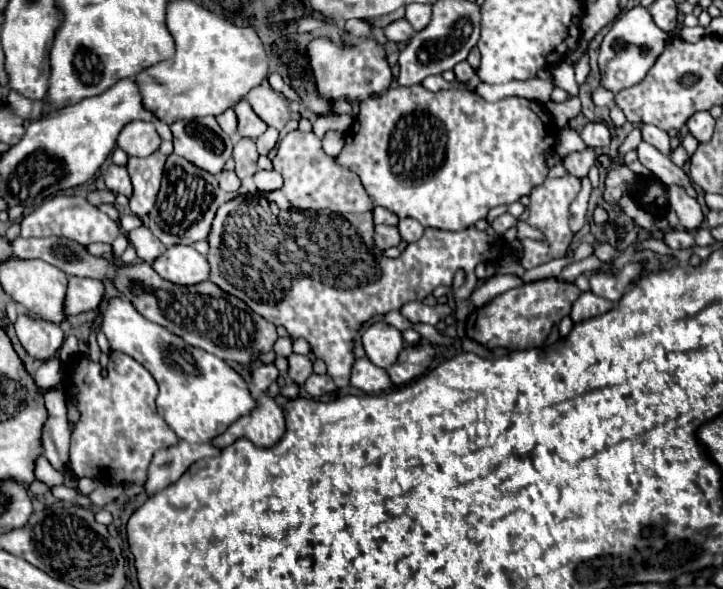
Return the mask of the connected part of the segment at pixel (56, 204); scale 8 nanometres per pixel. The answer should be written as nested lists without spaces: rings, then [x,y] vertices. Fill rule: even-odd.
[[[58,195],[42,203],[42,207],[34,209],[30,215],[26,215],[20,221],[24,237],[30,237],[30,233],[44,233],[44,235],[66,235],[68,239],[80,239],[82,245],[90,243],[112,243],[118,237],[118,223],[114,223],[106,213],[90,205],[84,197],[78,195]]]

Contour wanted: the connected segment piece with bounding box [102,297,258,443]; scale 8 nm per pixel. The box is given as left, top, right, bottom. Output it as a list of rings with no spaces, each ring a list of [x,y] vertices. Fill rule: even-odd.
[[[122,297],[110,299],[104,311],[102,331],[114,351],[130,355],[152,373],[160,387],[156,399],[158,413],[184,441],[206,443],[212,437],[224,433],[230,423],[242,415],[248,415],[258,405],[258,401],[250,395],[248,381],[238,371],[234,371],[216,355],[192,347],[184,339],[168,333],[168,329],[162,325],[140,317],[140,313],[132,309],[132,303],[124,301]]]

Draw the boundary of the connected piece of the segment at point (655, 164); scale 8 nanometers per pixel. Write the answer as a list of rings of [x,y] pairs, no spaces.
[[[640,141],[640,145],[636,147],[636,153],[638,153],[638,159],[640,163],[658,179],[662,181],[664,185],[680,185],[682,189],[686,189],[686,193],[690,197],[696,197],[696,189],[690,181],[690,177],[684,173],[682,167],[674,165],[672,159],[668,155],[662,155],[656,147],[648,145],[646,141]]]

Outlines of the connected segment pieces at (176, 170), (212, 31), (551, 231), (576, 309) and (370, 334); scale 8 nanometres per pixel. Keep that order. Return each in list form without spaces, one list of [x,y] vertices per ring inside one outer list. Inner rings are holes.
[[[172,153],[166,161],[164,179],[162,179],[162,187],[158,193],[156,207],[150,211],[148,229],[152,233],[156,233],[156,237],[166,247],[172,247],[178,243],[180,245],[192,245],[196,241],[204,241],[210,233],[212,219],[214,219],[216,209],[220,205],[218,189],[220,189],[218,181],[212,173],[198,169],[190,161]]]
[[[192,1],[168,3],[166,27],[176,43],[174,57],[136,75],[144,109],[166,125],[172,125],[176,119],[220,115],[268,77],[264,45],[250,27],[236,27]]]
[[[566,175],[566,177],[560,177],[560,179],[548,177],[542,185],[532,189],[530,207],[528,207],[528,223],[532,227],[538,227],[540,231],[544,231],[546,241],[544,243],[538,243],[538,241],[532,241],[532,239],[524,239],[522,241],[520,261],[522,261],[524,269],[532,269],[532,267],[538,267],[542,263],[548,263],[552,259],[558,259],[558,257],[566,255],[566,251],[570,247],[570,241],[572,241],[572,239],[566,239],[568,205],[578,195],[578,191],[580,191],[580,179],[576,179],[572,175]]]
[[[586,291],[586,293],[582,293],[582,295],[576,299],[576,303],[572,305],[570,317],[572,317],[574,323],[580,323],[580,321],[584,321],[584,319],[602,315],[602,313],[610,311],[612,307],[614,307],[612,301],[602,299],[602,297],[598,297],[598,295],[594,295],[592,291]]]
[[[384,321],[372,323],[362,335],[362,343],[368,359],[382,369],[388,369],[390,365],[394,365],[398,359],[398,353],[404,349],[402,333]]]

